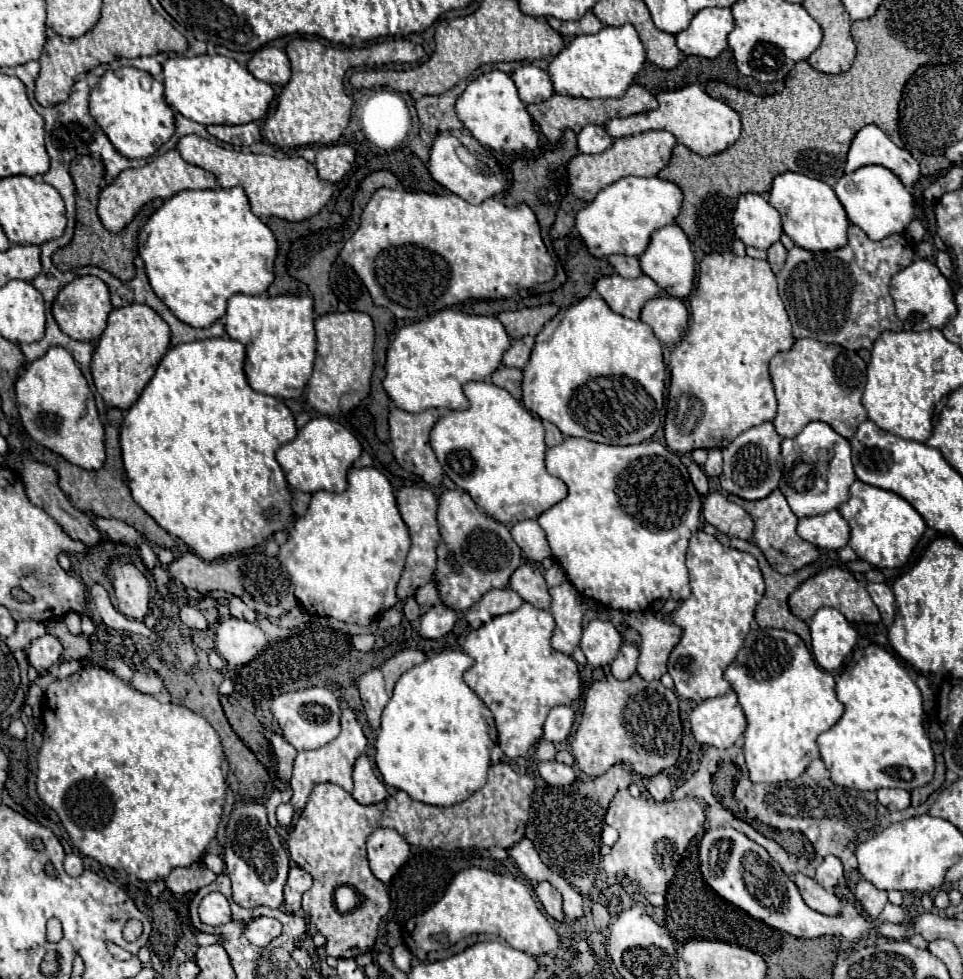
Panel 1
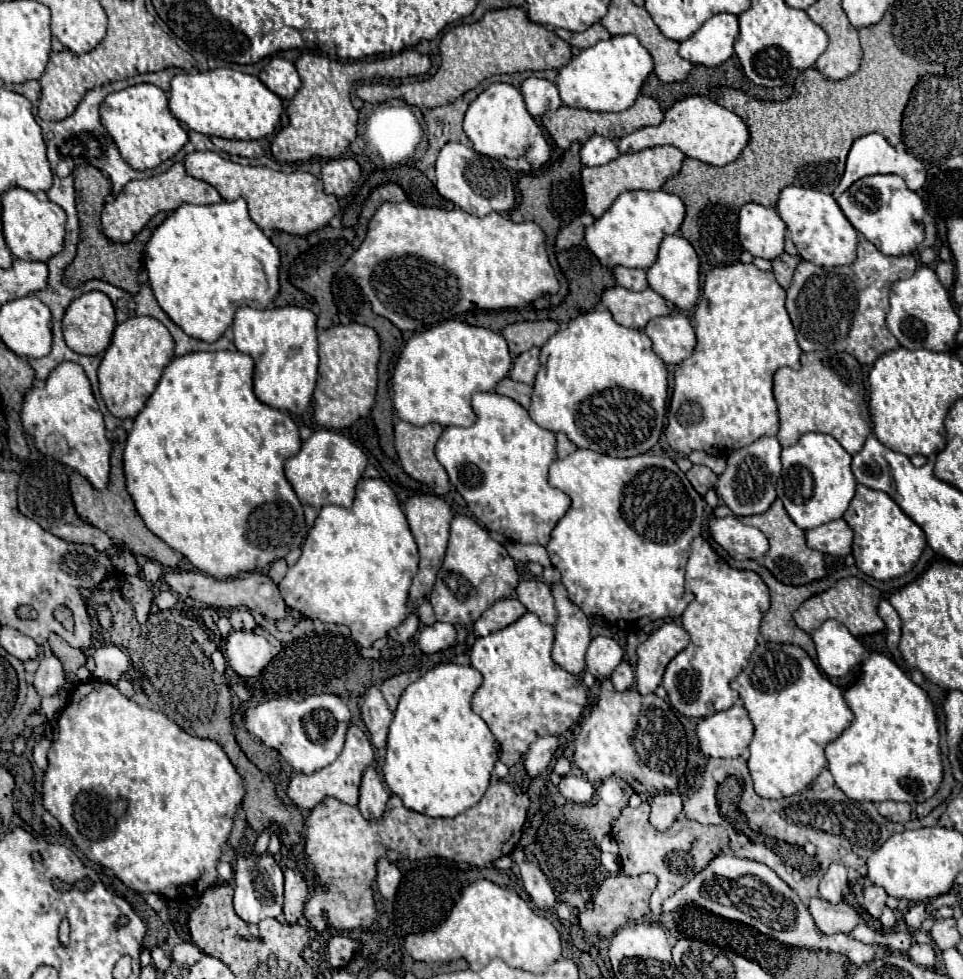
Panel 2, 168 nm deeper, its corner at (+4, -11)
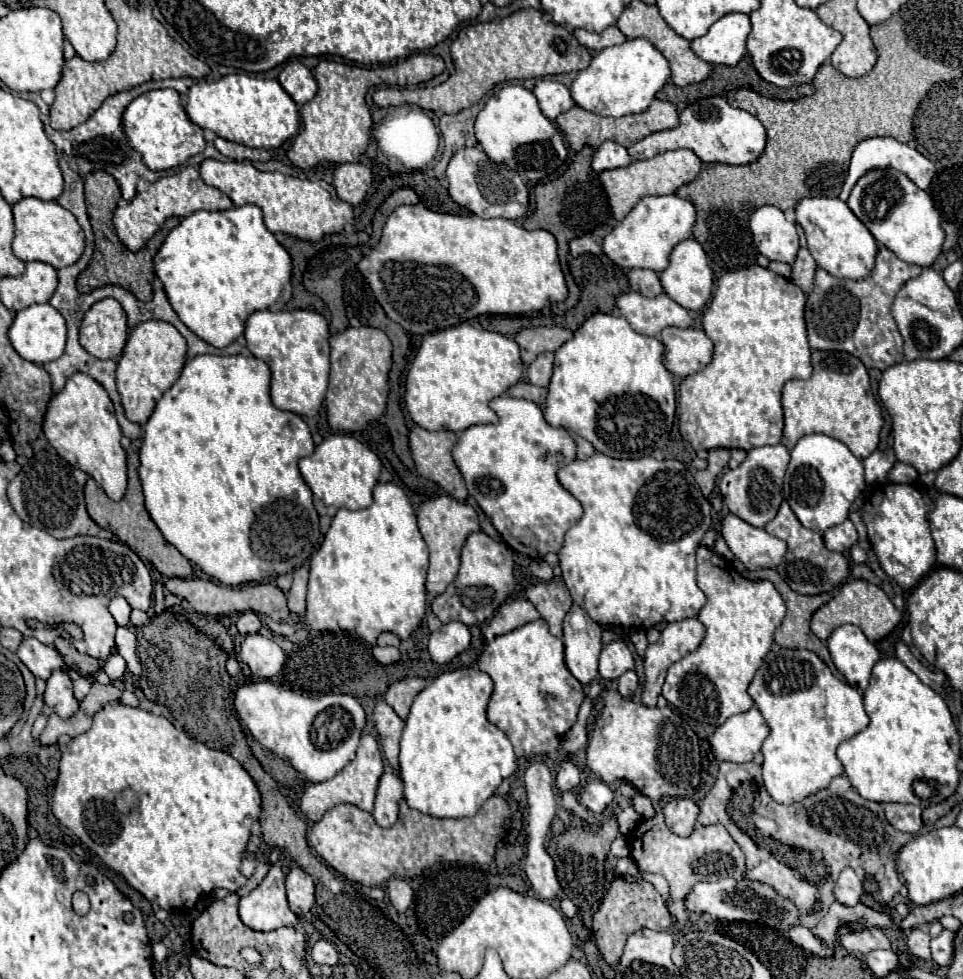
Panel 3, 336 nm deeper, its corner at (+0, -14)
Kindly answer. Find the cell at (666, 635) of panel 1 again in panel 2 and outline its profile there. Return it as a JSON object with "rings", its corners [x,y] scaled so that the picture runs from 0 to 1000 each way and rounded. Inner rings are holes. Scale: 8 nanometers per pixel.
{"rings":[[[703,636],[686,638],[661,661],[659,700],[666,710],[674,710],[688,694],[693,677],[715,659],[715,649]]]}

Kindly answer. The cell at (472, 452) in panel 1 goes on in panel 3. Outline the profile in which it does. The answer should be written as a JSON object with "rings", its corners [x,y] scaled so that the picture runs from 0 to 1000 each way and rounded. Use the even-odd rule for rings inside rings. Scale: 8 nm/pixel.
{"rings":[[[526,402],[508,411],[516,421],[516,433],[495,433],[485,437],[470,460],[472,474],[477,476],[487,505],[495,511],[502,523],[510,529],[522,552],[537,564],[549,570],[566,570],[570,564],[580,564],[587,543],[605,527],[605,519],[578,490],[578,480],[597,470],[599,454],[587,437],[576,437],[566,431],[562,417],[556,411],[531,407]]]}

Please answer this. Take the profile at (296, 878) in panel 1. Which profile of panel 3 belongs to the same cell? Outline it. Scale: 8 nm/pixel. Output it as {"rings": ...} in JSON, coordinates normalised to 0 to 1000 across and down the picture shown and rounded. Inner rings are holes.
{"rings":[[[304,886],[297,894],[297,913],[302,930],[308,936],[315,936],[327,923],[327,905],[319,891],[313,887]]]}

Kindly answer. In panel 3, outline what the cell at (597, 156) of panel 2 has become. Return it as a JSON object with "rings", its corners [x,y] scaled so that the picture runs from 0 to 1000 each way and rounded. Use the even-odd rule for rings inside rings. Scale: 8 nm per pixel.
{"rings":[[[626,145],[616,161],[616,174],[618,176],[626,176],[626,174],[637,174],[637,172],[645,172],[645,170],[653,170],[655,168],[655,159],[651,155],[651,151],[647,151],[641,145]]]}

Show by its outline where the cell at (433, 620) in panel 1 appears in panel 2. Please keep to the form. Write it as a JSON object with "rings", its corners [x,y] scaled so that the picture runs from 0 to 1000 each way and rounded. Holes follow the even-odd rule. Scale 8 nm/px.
{"rings":[[[454,634],[452,638],[439,640],[435,645],[435,663],[439,667],[454,667],[472,657],[472,640],[468,636],[458,636]]]}

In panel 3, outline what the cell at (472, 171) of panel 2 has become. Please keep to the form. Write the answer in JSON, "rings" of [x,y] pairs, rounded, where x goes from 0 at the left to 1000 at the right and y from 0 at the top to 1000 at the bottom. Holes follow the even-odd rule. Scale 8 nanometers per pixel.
{"rings":[[[481,151],[477,153],[466,170],[464,170],[464,184],[466,184],[466,200],[477,208],[489,215],[499,223],[526,223],[539,225],[549,215],[549,194],[541,180],[526,172],[524,168],[516,168],[508,163],[508,159],[497,151]]]}

